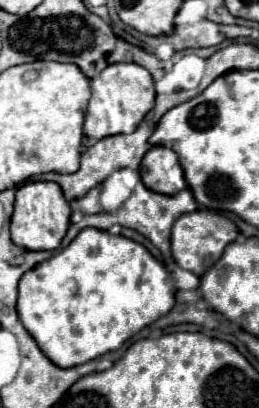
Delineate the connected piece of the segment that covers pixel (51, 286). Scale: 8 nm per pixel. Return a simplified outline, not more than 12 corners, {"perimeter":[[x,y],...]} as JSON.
{"perimeter":[[85,228],[21,276],[55,366],[117,350],[175,304],[145,246]]}

